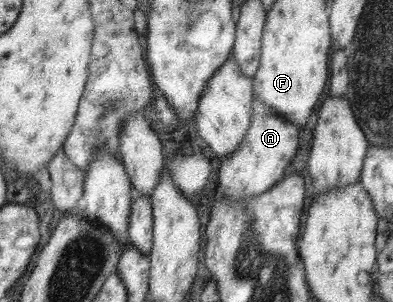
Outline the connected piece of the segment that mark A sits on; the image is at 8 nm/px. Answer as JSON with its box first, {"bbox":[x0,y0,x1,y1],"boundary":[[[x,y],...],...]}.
{"bbox":[219,94,299,202],"boundary":[[[255,94],[252,102],[251,124],[236,151],[220,158],[219,184],[225,188],[224,197],[245,202],[271,188],[291,168],[291,160],[299,146],[299,131],[295,123],[283,118]]]}

